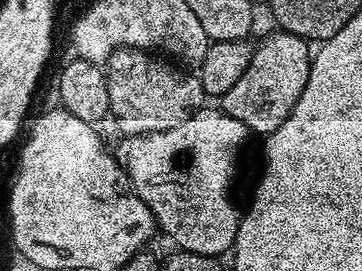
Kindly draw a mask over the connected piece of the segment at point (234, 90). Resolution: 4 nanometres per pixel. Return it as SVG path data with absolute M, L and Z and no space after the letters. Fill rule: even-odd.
M275 32L253 48L250 67L242 71L242 79L238 79L222 98L224 112L242 122L253 134L272 133L288 118L306 87L312 66L309 42L293 33Z

